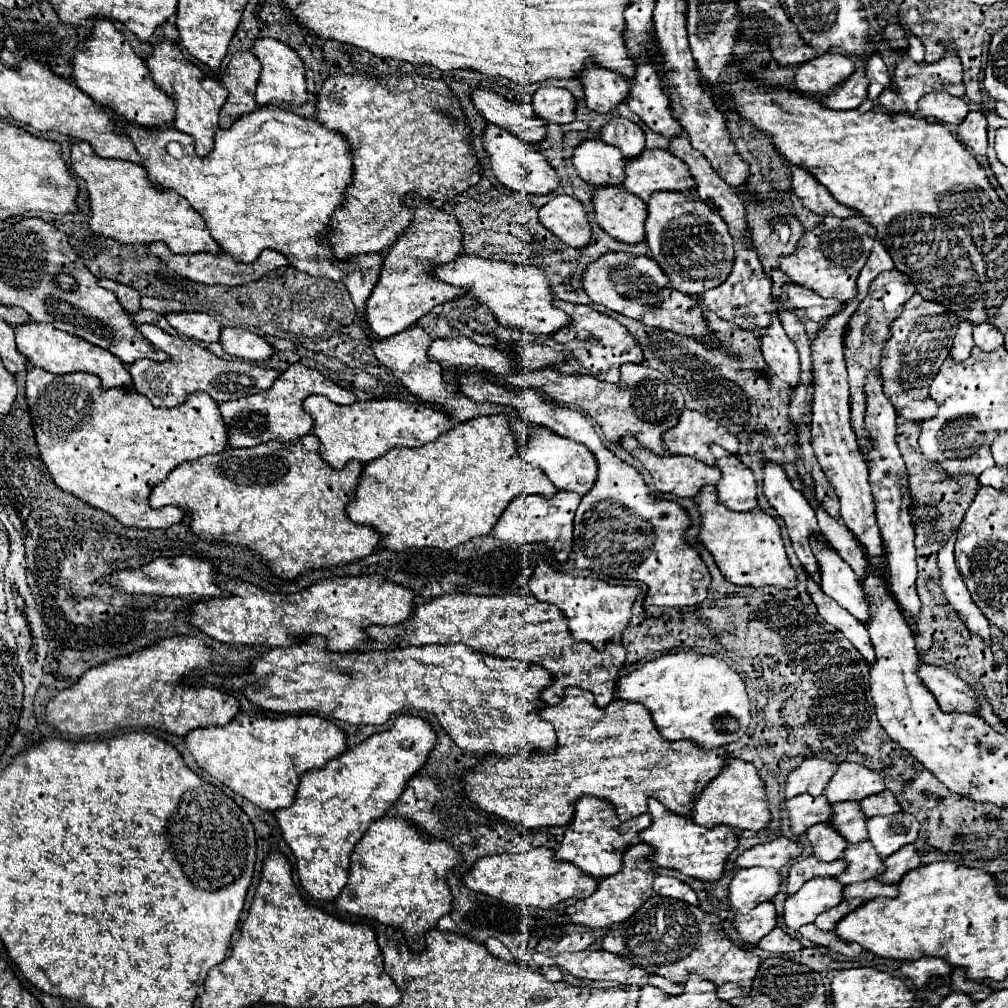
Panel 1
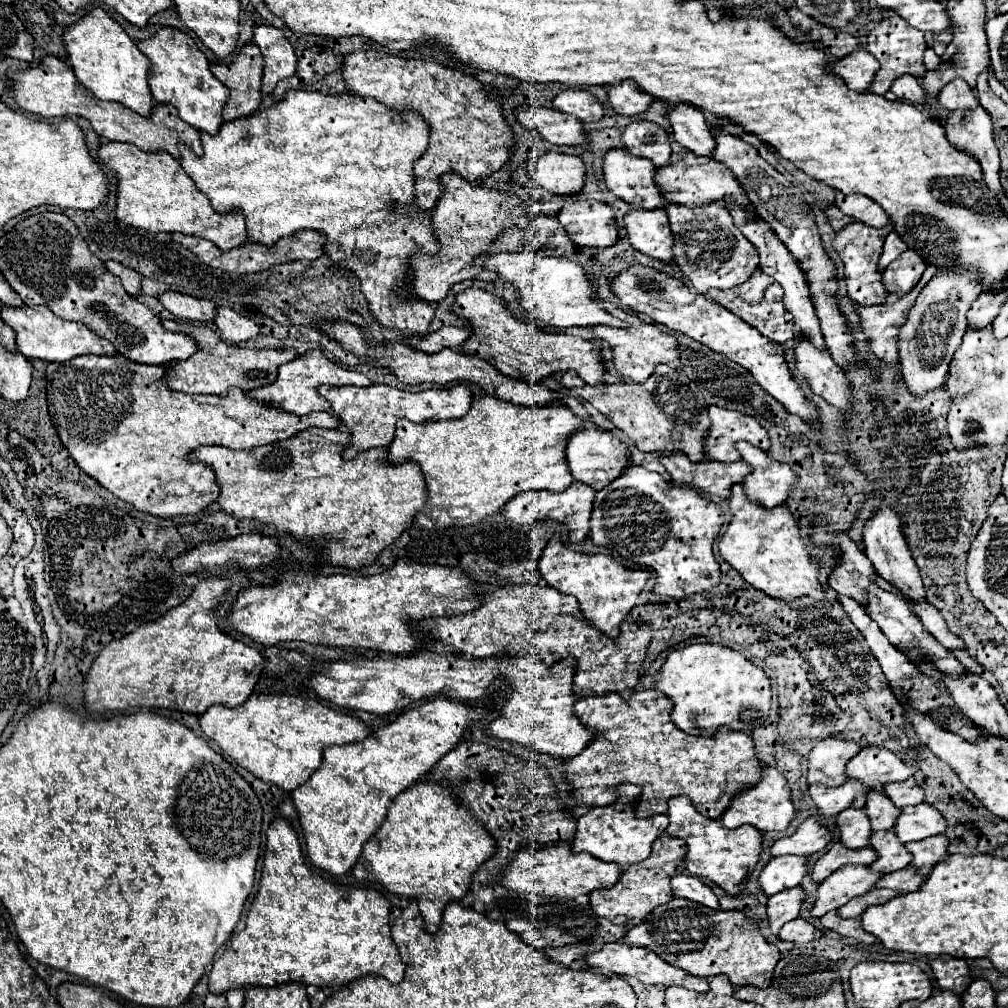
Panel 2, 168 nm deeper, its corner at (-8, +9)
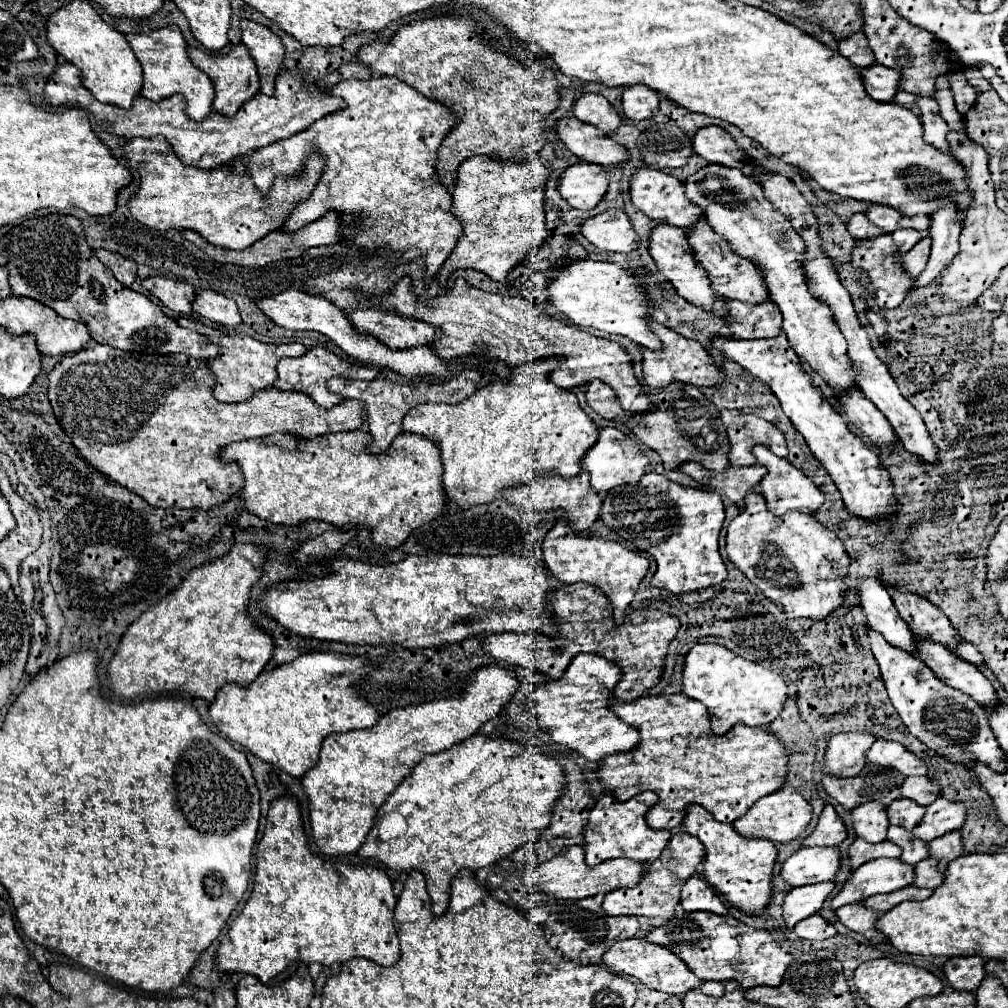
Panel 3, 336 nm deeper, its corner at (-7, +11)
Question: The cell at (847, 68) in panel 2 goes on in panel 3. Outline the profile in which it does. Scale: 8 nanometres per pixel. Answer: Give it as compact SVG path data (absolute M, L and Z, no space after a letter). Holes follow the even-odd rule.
M875 64L873 68L859 70L867 88L867 94L877 102L893 102L899 92L899 72Z

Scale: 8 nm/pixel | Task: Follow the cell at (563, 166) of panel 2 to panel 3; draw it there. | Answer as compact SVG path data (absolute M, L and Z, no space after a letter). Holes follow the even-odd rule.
M579 162L569 166L559 178L559 192L569 202L569 206L579 210L595 208L607 194L609 178L607 170L599 164Z

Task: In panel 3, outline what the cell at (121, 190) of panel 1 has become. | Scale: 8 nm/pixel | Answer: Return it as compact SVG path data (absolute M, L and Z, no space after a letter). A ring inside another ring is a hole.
M163 136L133 138L123 148L129 166L141 176L141 188L129 202L129 210L137 222L155 230L191 228L203 234L207 242L229 250L243 250L269 232L279 230L295 206L315 190L323 174L323 158L311 152L299 174L275 178L265 196L255 188L247 170L239 176L235 168L201 170L183 164Z

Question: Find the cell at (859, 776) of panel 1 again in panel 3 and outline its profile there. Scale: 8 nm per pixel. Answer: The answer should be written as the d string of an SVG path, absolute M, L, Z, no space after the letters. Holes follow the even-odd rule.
M879 738L869 748L867 762L879 764L879 766L891 766L891 768L903 772L905 776L927 774L927 766L925 766L925 762L917 754L909 752L903 744L891 742L891 740L881 740Z

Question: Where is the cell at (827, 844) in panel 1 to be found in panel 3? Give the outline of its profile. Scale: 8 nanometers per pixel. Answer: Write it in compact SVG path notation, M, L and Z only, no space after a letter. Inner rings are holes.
M863 804L853 808L853 824L859 838L867 842L887 840L887 808L883 804Z

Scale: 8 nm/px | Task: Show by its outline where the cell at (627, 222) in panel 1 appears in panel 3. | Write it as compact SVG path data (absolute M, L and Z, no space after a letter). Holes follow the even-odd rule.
M657 224L657 228L651 232L651 248L649 248L653 260L657 262L657 268L663 272L663 276L675 286L677 294L681 298L685 298L687 302L701 306L703 310L723 318L723 304L719 304L719 300L723 300L721 296L715 296L713 288L711 288L711 280L707 280L707 272L699 272L697 260L691 252L691 246L685 238L685 232L679 228L671 228L669 224Z

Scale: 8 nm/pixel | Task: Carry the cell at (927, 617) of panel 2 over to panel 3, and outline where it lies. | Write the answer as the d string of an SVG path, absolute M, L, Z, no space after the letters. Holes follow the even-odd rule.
M961 642L961 644L959 644L959 648L957 648L957 656L963 658L965 662L969 662L969 664L975 664L975 666L985 664L983 656L981 656L981 654L977 652L977 648L975 648L973 644L969 644L969 642Z

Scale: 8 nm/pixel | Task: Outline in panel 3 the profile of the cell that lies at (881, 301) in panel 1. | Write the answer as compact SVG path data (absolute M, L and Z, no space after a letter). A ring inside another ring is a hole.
M925 236L923 240L919 240L915 244L913 250L909 250L903 256L903 268L905 268L905 272L909 276L919 276L919 272L923 272L923 268L927 266L929 252L931 252L931 236Z

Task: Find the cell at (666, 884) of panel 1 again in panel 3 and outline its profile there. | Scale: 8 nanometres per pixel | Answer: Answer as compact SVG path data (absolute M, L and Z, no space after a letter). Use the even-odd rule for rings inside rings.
M699 876L689 878L683 884L683 892L681 892L681 908L685 912L697 912L697 910L705 910L705 912L713 912L713 914L729 914L727 906L721 902L719 894Z

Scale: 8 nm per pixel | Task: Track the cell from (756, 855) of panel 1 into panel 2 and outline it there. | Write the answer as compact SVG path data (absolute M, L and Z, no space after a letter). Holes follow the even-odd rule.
M806 818L792 836L778 838L770 848L770 854L772 856L782 856L782 854L810 856L822 850L830 840L832 840L832 834L824 824L820 824L816 818Z

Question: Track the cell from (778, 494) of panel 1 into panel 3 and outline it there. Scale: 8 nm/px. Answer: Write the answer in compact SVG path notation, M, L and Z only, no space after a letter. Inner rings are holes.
M863 578L859 584L859 600L865 616L869 618L869 626L883 634L891 646L915 654L915 638L907 624L903 624L887 588L875 578Z

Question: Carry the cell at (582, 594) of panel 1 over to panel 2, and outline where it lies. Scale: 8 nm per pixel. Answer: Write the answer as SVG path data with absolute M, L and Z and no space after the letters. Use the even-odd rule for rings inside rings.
M558 534L548 542L548 546L542 552L540 572L548 586L552 586L564 594L572 594L582 608L584 620L588 620L594 628L598 628L602 634L606 634L610 638L614 638L620 632L618 630L620 622L636 606L638 594L644 590L644 586L650 578L650 572L646 568L638 568L638 570L624 568L622 564L614 562L606 554L586 556L582 552L570 550L560 542Z

